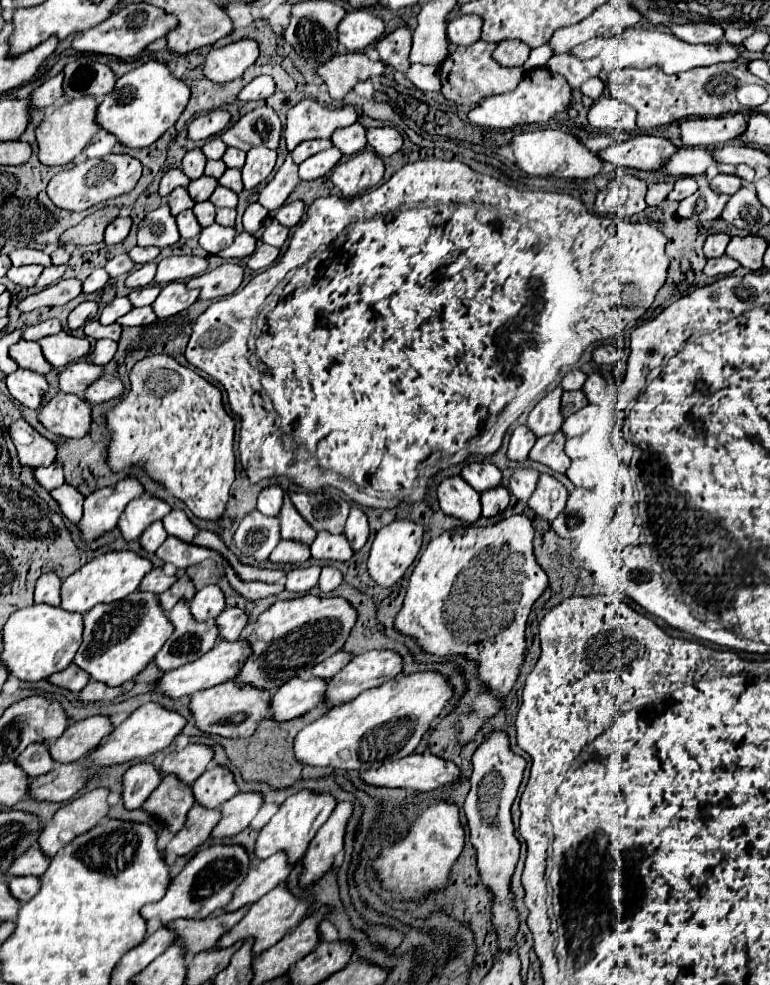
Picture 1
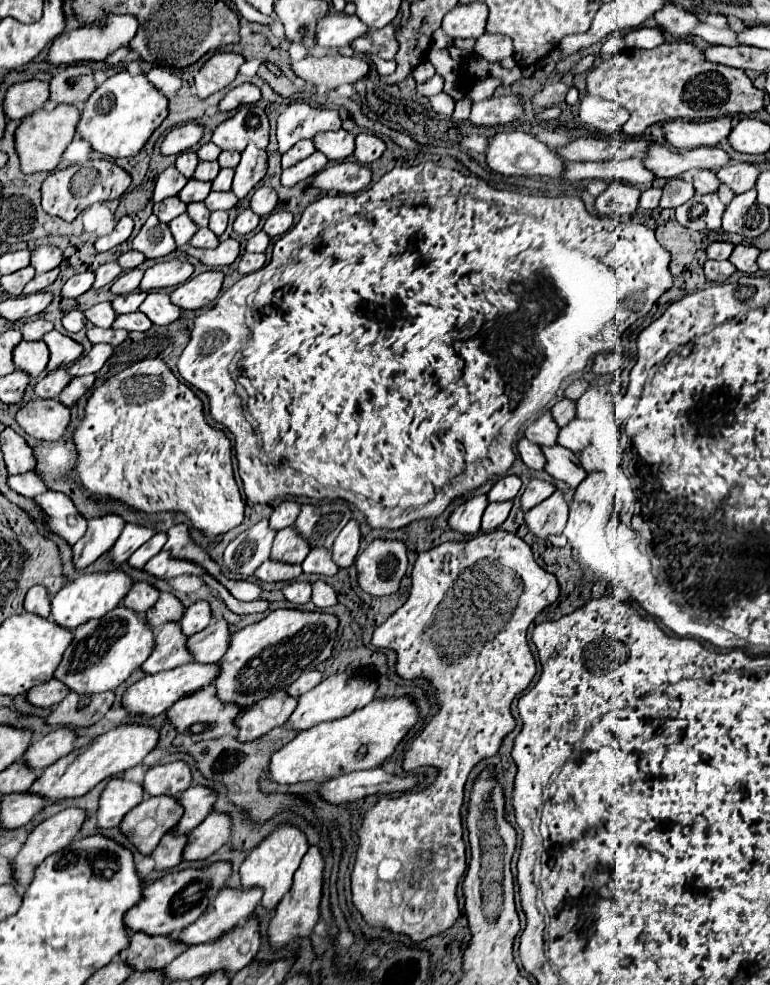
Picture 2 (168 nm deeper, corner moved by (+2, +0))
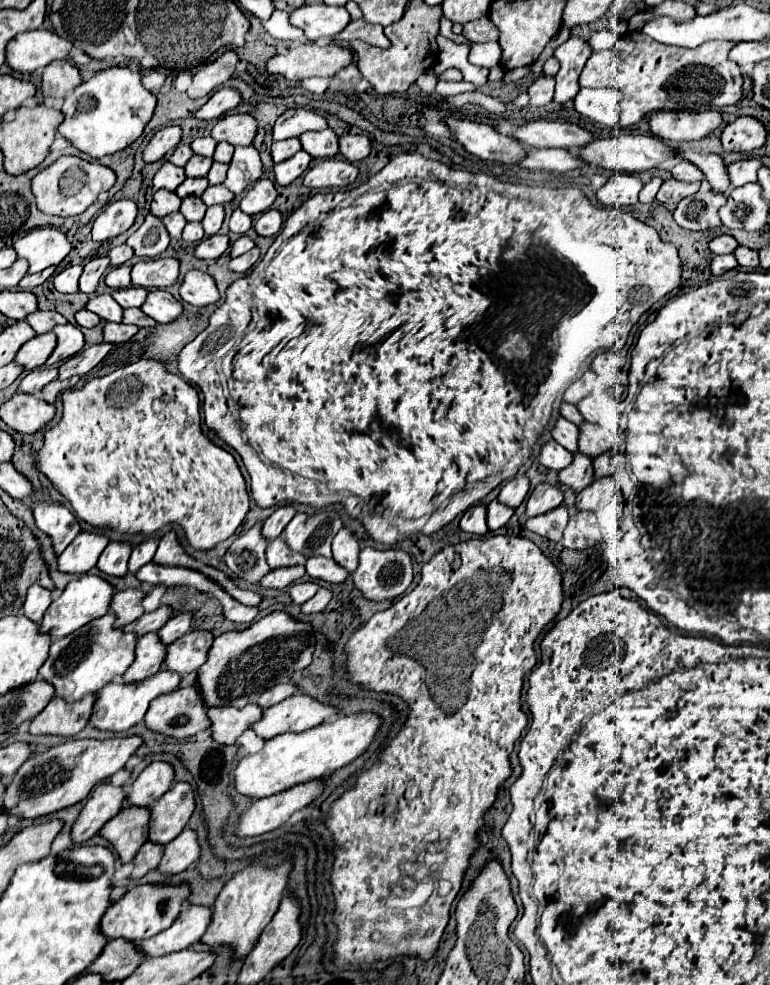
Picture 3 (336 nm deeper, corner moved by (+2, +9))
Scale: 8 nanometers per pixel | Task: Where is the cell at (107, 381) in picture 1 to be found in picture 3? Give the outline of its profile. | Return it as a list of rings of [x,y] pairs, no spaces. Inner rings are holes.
[[[72,377],[72,379],[66,379],[66,381],[56,379],[56,381],[52,381],[50,385],[46,385],[46,387],[42,389],[42,399],[44,399],[44,401],[48,401],[48,403],[54,403],[54,401],[56,401],[56,397],[58,397],[62,391],[66,391],[66,389],[74,387],[76,383],[78,383],[78,377]]]

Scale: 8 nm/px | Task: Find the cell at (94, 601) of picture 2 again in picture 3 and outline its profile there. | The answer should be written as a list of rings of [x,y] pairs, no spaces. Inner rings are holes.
[[[92,573],[80,575],[78,579],[74,579],[66,585],[66,589],[62,591],[62,595],[58,599],[52,601],[52,605],[48,607],[48,611],[42,619],[42,631],[52,631],[54,639],[60,639],[72,631],[76,631],[78,627],[90,623],[92,619],[106,615],[110,609],[110,601],[112,601],[114,593],[116,593],[114,585],[110,585],[104,577],[92,575]]]

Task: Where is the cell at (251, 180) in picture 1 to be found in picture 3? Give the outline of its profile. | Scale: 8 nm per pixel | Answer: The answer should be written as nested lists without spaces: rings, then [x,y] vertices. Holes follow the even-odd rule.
[[[254,145],[236,147],[224,187],[228,187],[232,193],[238,195],[246,187],[256,183],[260,179],[260,175],[262,175],[262,159],[260,159],[258,151],[254,149]]]

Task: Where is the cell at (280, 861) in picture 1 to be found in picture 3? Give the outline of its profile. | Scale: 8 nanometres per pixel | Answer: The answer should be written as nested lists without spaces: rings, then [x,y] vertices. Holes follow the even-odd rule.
[[[188,905],[172,923],[172,927],[150,939],[144,939],[142,943],[138,943],[138,949],[146,951],[150,957],[160,957],[172,951],[192,947],[200,943],[202,935],[206,933],[206,927],[210,925],[210,919],[212,919],[212,907]]]

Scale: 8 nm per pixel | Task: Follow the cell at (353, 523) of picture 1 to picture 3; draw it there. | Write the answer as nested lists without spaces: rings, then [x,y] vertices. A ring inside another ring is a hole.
[[[346,527],[340,529],[332,541],[332,553],[334,561],[352,573],[358,567],[358,553],[360,553],[356,535]]]

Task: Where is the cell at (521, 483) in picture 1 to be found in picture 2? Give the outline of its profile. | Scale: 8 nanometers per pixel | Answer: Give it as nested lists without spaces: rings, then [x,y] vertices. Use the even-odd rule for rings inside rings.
[[[530,480],[530,484],[526,486],[526,490],[524,490],[524,494],[522,494],[522,512],[528,512],[530,508],[534,508],[534,506],[538,506],[540,502],[544,502],[552,492],[556,490],[556,486],[554,484],[550,484],[550,482],[544,482],[544,480]]]

